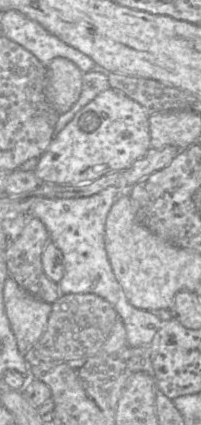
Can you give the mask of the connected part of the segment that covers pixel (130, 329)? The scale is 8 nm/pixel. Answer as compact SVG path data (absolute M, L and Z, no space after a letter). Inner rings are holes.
M108 187L94 195L66 199L38 199L29 213L46 227L49 239L61 251L64 275L58 283L60 294L96 294L108 301L123 321L127 345L130 347L150 346L156 332L164 321L151 311L136 308L130 304L117 281L108 260L105 245L105 222L110 208L121 192L116 187Z

